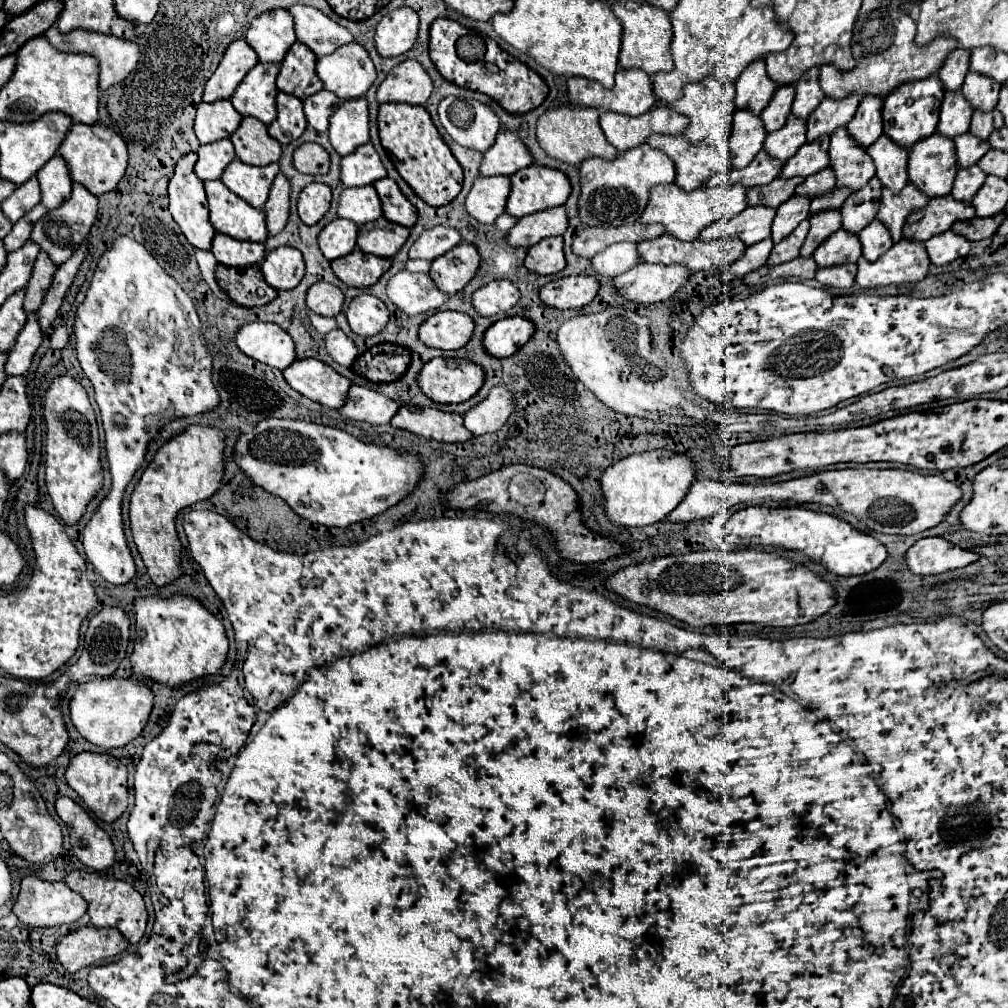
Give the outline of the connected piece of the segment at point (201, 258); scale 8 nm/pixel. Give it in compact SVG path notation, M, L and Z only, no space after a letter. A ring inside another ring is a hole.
M197 250L197 262L199 262L199 270L201 270L201 274L203 274L205 282L209 284L209 288L211 288L219 298L223 298L223 300L231 302L231 300L221 292L221 288L219 288L219 286L217 286L217 282L215 282L213 270L215 270L215 266L217 266L217 260L215 260L213 252L211 252L211 250Z

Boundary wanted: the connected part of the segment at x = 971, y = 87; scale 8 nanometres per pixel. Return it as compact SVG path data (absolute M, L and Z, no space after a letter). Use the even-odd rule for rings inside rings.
M969 72L963 82L963 96L965 100L981 112L991 112L997 106L999 100L999 84L993 84L991 80L985 80L983 76L977 76L977 72Z

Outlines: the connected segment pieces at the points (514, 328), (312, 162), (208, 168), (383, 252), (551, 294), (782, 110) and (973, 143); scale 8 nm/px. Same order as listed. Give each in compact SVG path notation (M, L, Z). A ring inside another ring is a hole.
M513 316L489 326L483 336L483 346L489 356L505 358L513 356L513 352L517 352L517 348L521 348L521 344L525 344L529 336L533 336L533 324L529 324L529 320L525 318Z
M303 144L293 154L293 166L301 174L329 172L329 154L317 144Z
M219 140L213 144L205 144L197 150L197 164L195 164L195 174L199 180L219 180L225 166L233 162L235 152L231 140Z
M381 216L377 222L365 224L359 228L357 246L367 254L391 258L405 244L407 236L409 236L409 230L405 226L393 224Z
M567 276L549 282L541 288L539 296L545 306L557 310L583 308L589 304L599 290L599 282L593 276Z
M793 86L779 88L775 92L773 100L769 102L769 106L761 112L761 120L763 120L763 126L765 126L767 134L771 134L771 132L775 132L775 130L785 126L787 116L791 114L793 98L795 98L795 88Z
M963 134L955 140L955 152L957 152L957 168L969 168L979 162L979 158L989 150L989 144L981 144L981 140Z

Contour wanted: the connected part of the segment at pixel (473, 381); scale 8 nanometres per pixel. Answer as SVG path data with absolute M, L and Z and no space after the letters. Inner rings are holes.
M433 358L417 376L421 392L437 404L459 404L475 396L485 374L463 358Z

